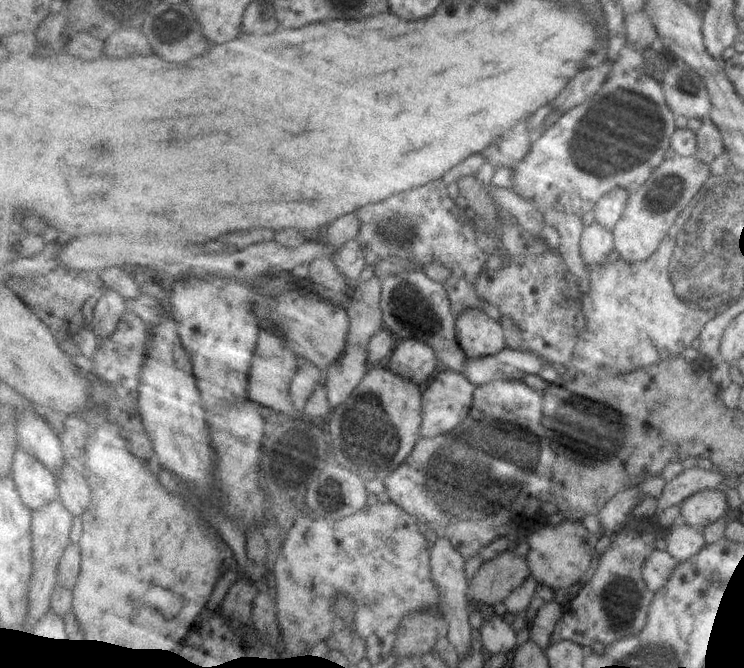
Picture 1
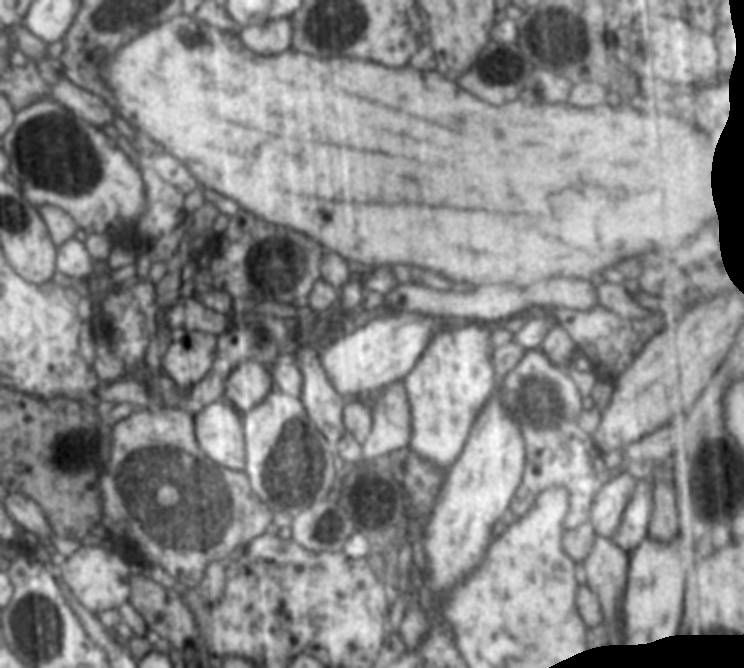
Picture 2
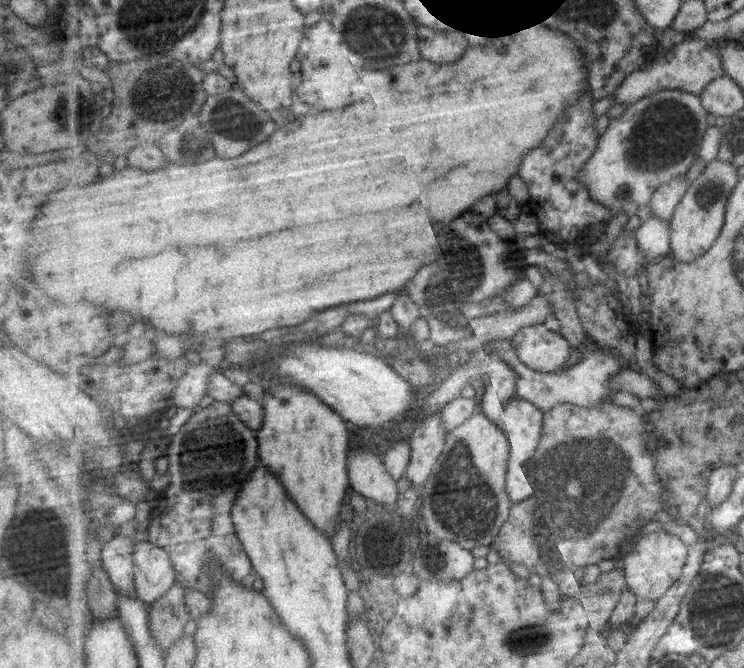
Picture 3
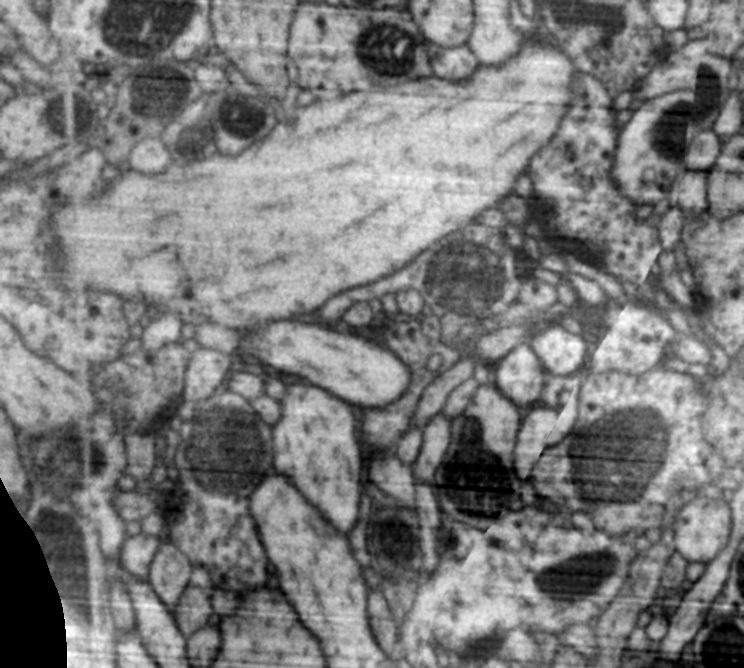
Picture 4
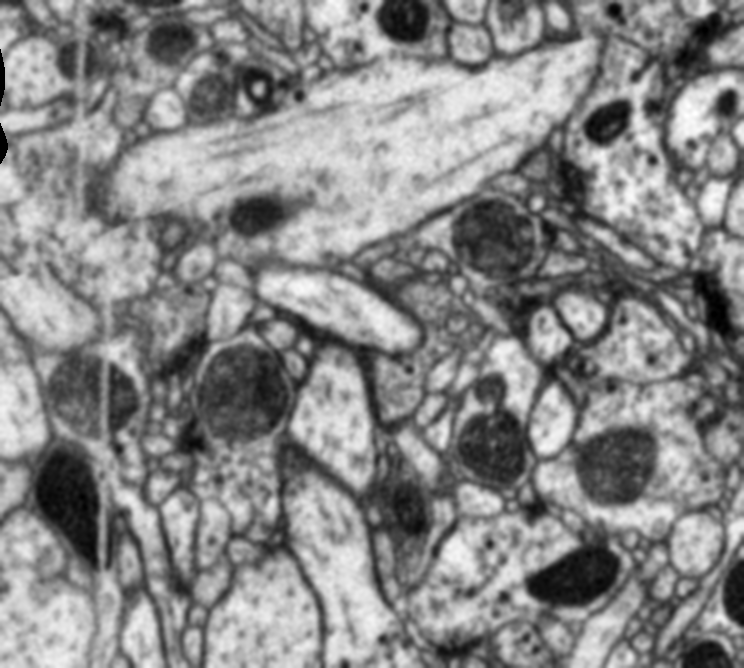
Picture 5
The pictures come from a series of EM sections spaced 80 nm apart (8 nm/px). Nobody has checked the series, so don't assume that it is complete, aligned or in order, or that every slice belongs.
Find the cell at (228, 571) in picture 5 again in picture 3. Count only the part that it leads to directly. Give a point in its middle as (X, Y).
(183, 656)

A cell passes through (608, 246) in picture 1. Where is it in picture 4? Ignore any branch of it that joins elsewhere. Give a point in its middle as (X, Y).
(693, 192)

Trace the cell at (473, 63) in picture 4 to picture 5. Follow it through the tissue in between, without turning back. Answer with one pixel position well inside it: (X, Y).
(473, 45)

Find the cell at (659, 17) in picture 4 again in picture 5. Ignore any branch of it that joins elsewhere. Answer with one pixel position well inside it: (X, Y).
(697, 3)

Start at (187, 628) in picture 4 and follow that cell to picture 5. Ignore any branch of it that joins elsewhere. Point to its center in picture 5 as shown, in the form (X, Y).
(215, 532)

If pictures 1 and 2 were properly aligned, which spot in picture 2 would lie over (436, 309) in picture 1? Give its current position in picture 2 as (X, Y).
(232, 340)

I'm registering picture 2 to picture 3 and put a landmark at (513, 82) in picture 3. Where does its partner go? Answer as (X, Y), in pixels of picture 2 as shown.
(196, 85)

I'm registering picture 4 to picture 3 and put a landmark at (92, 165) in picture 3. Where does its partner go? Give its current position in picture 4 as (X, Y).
(91, 166)

